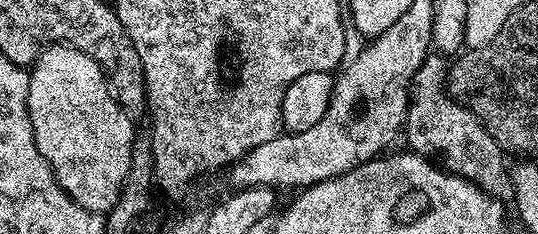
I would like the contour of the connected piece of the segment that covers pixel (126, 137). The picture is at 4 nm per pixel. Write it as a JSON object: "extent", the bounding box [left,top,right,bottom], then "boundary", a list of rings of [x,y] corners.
{"extent":[27,43,137,212],"boundary":[[[52,43],[40,50],[29,74],[31,80],[27,90],[27,108],[41,157],[45,157],[53,169],[55,180],[74,203],[90,211],[110,212],[125,189],[131,168],[131,149],[137,132],[136,124],[116,101],[103,66],[93,61],[89,53],[81,53],[81,49],[70,47],[68,43]]]}

